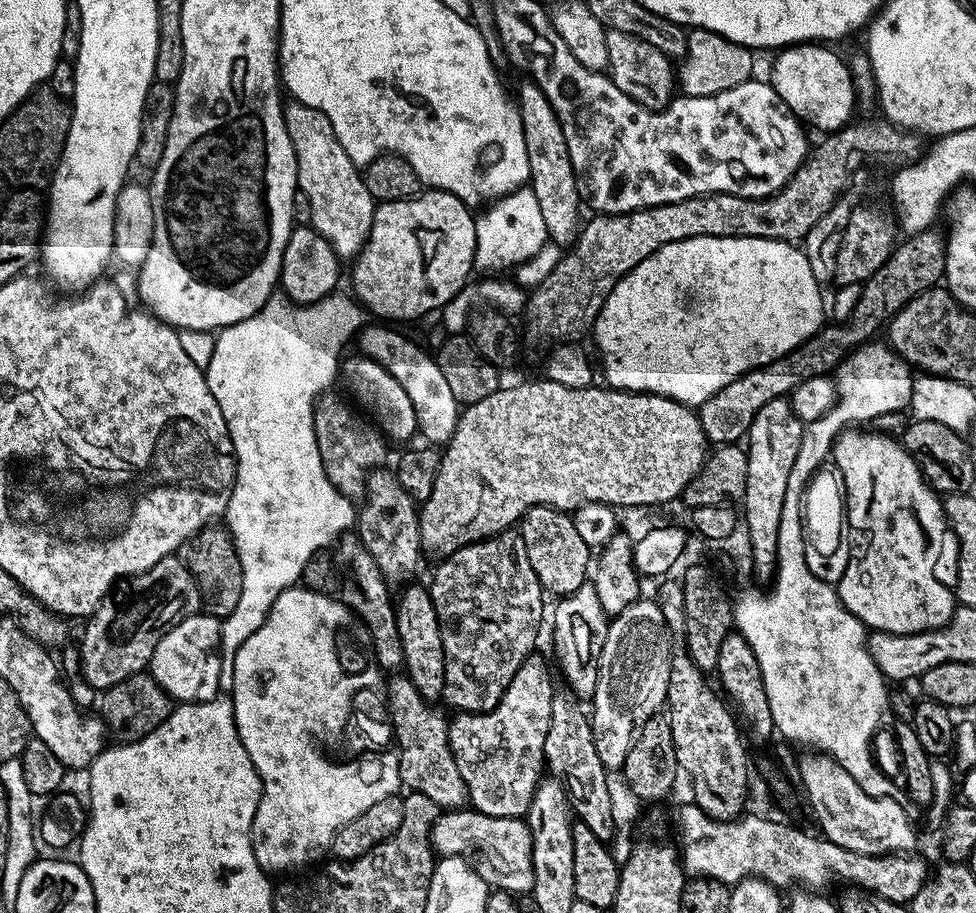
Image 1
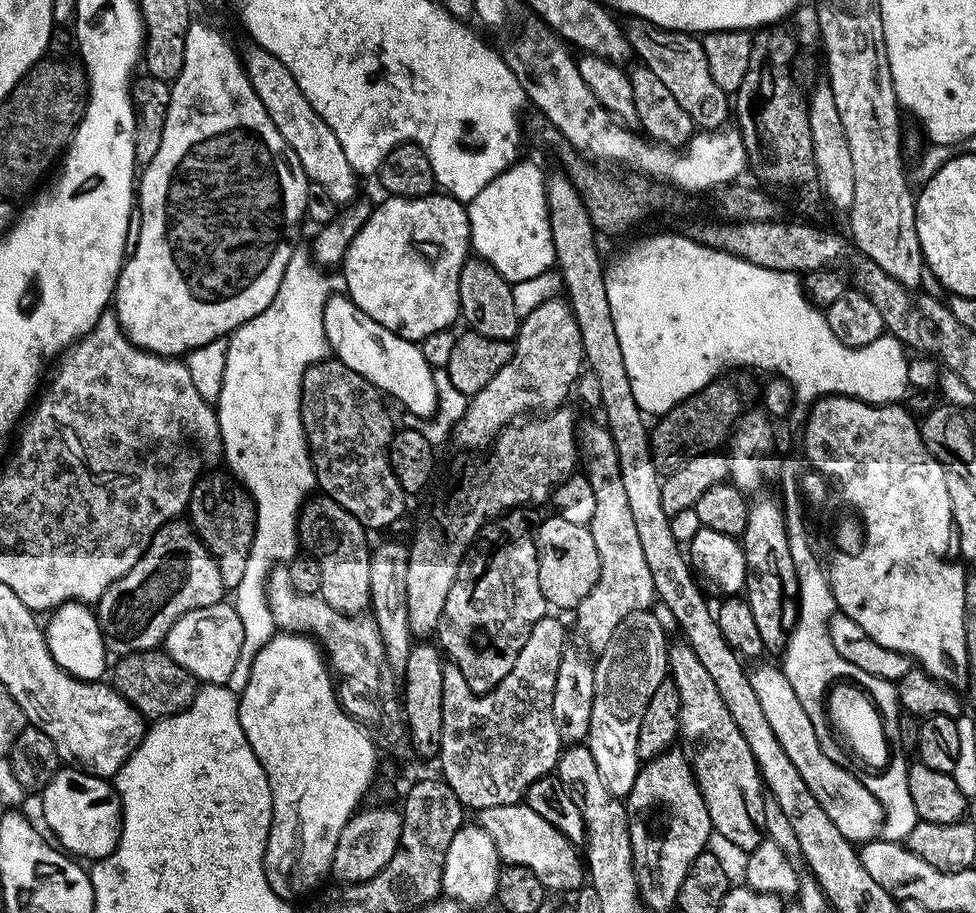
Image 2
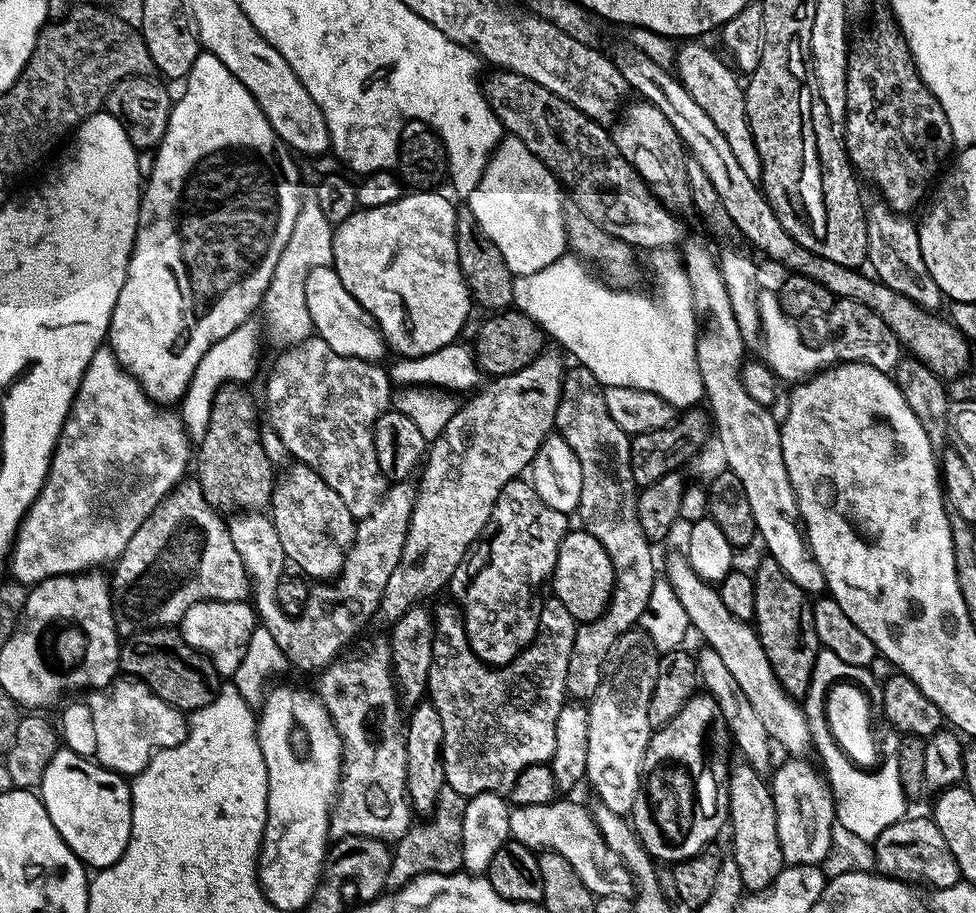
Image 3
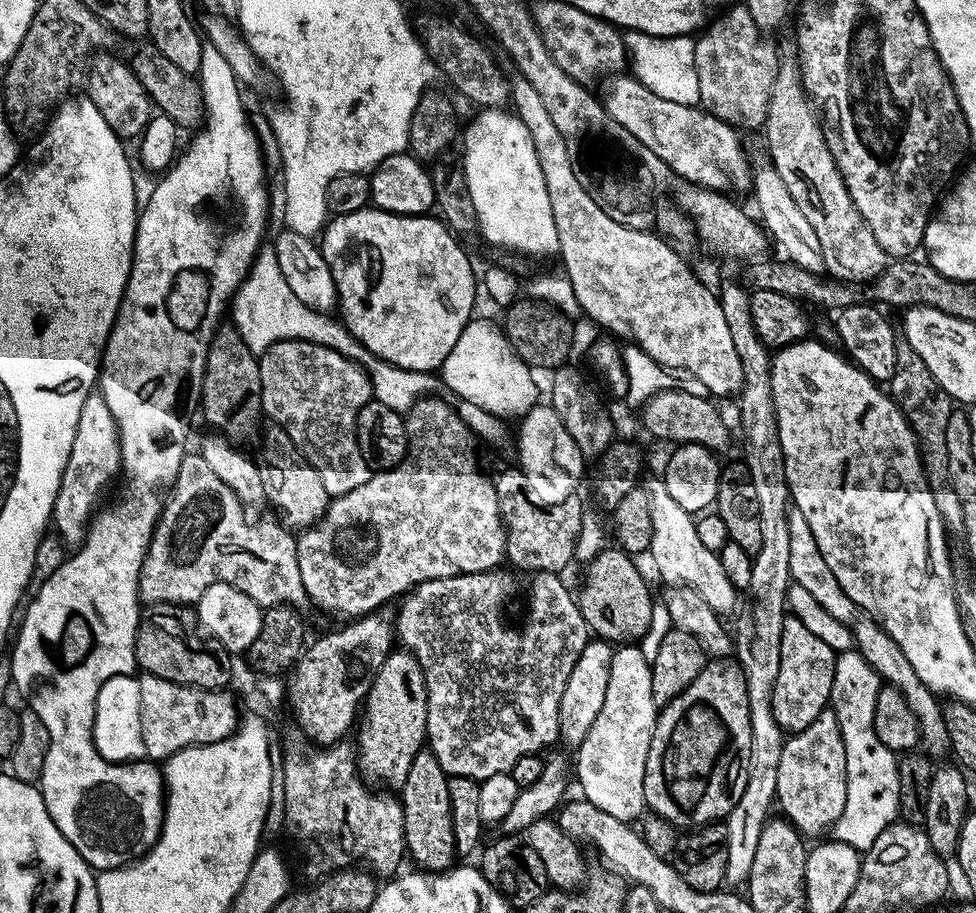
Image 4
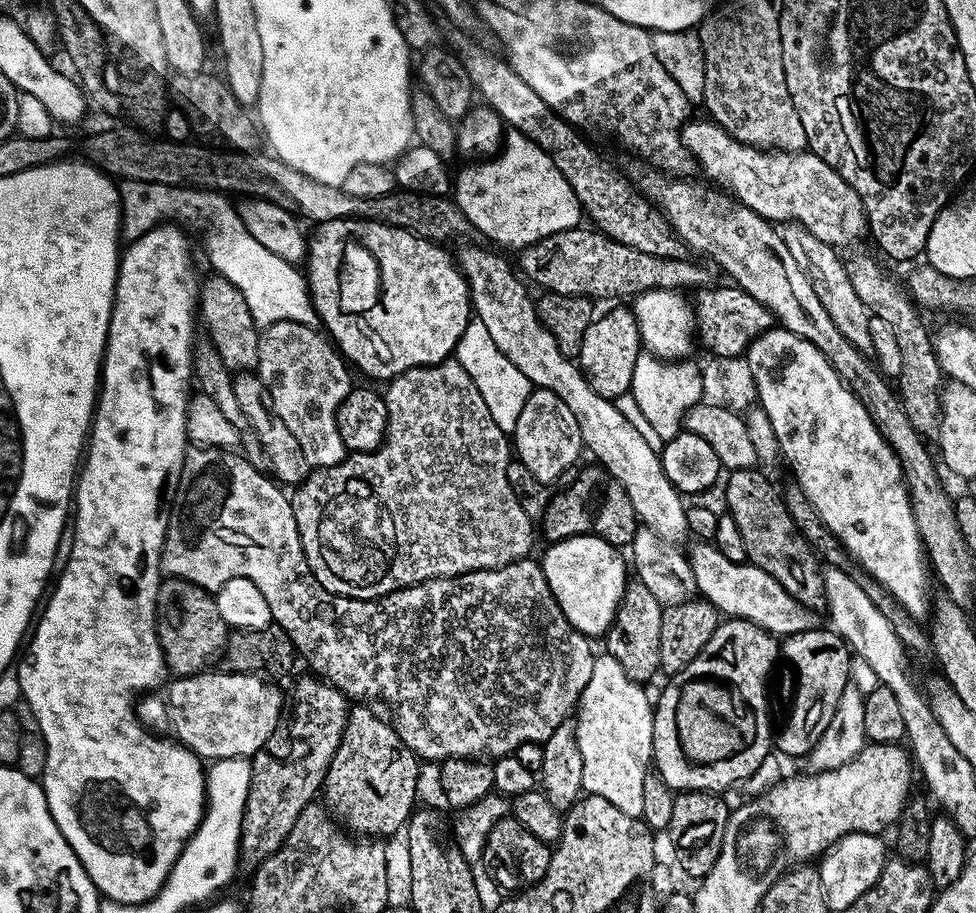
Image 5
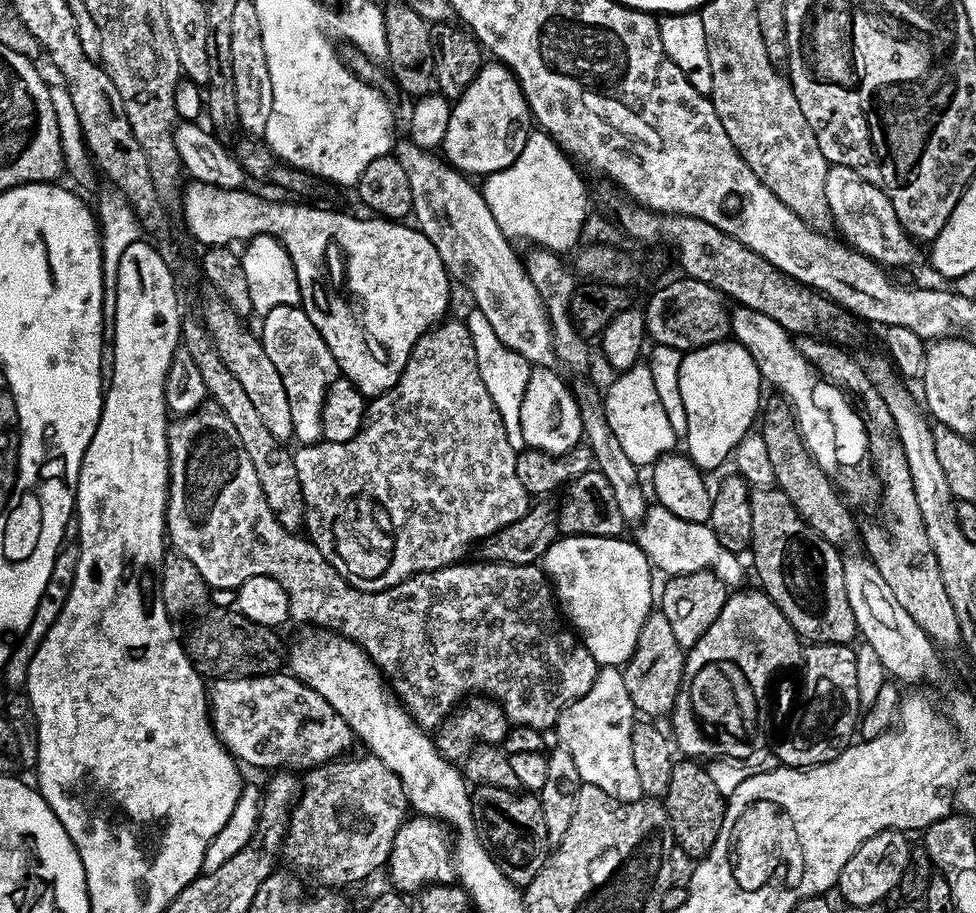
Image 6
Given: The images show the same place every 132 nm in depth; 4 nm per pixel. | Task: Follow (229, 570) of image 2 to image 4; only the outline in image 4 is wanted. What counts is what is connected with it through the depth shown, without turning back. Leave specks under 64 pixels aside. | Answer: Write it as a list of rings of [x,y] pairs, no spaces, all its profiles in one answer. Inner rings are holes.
[[[228,322],[221,323],[208,348],[199,411],[202,416],[204,412],[209,429],[223,434],[232,442],[240,442],[238,440],[248,440],[252,435],[257,435],[263,410],[262,374],[257,353],[248,349],[246,342],[242,342],[236,327]]]

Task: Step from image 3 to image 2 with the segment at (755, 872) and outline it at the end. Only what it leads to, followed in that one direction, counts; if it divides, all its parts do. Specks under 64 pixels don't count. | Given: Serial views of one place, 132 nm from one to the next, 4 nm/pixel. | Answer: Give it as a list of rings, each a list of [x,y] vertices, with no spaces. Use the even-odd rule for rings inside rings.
[[[687,642],[679,643],[669,643],[668,670],[680,695],[680,736],[696,744],[696,753],[690,756],[696,785],[706,802],[715,835],[741,848],[741,853],[753,852],[766,839],[766,789],[760,779],[760,767],[754,762],[754,754],[750,754],[750,746],[746,746],[746,738],[742,738],[742,730],[734,726],[722,694],[718,694],[698,654]]]

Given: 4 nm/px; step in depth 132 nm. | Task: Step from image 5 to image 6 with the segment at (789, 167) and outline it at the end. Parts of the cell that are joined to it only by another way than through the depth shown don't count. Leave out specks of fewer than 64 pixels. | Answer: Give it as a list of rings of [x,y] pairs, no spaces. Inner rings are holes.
[[[834,164],[826,174],[826,202],[834,224],[844,231],[843,239],[857,252],[864,253],[881,266],[911,262],[913,237],[905,232],[898,214],[894,214],[890,198],[886,198],[878,186],[866,182],[854,170]]]

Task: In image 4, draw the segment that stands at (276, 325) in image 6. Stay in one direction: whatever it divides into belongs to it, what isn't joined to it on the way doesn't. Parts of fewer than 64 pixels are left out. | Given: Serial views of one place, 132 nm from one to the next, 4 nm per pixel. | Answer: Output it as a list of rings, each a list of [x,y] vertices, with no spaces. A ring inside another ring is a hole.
[[[305,340],[278,342],[263,352],[259,362],[263,415],[290,434],[294,446],[318,470],[329,497],[358,490],[370,475],[356,441],[358,414],[373,399],[372,383],[363,368],[326,346]]]

